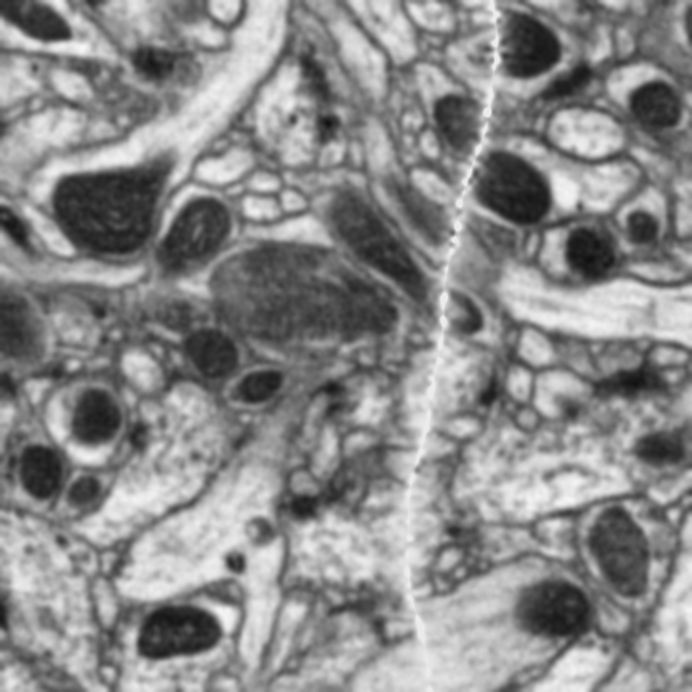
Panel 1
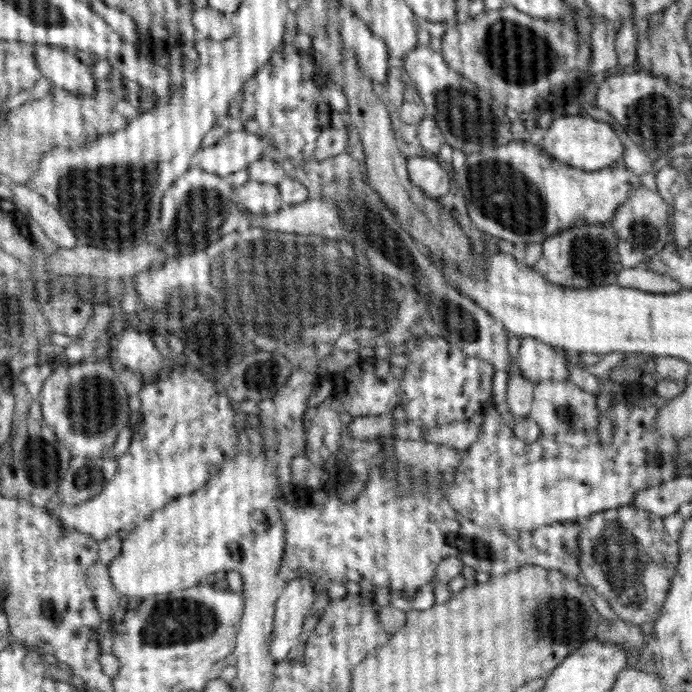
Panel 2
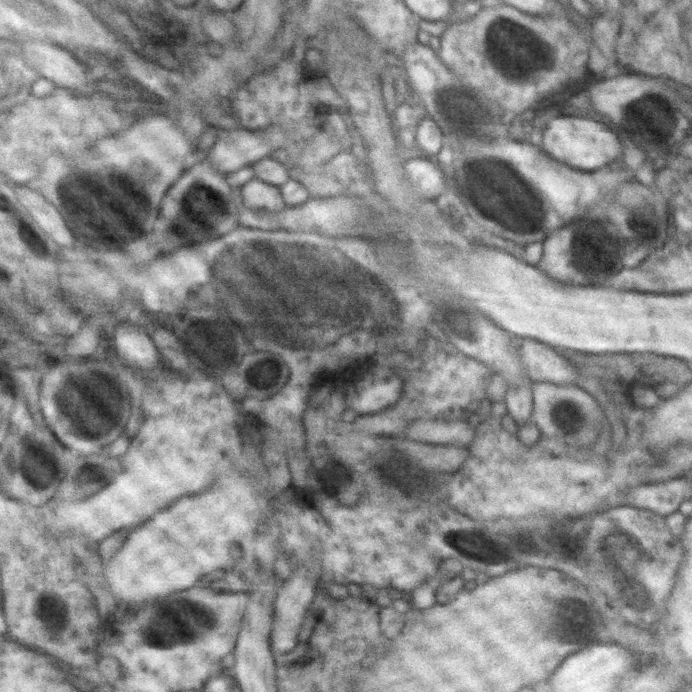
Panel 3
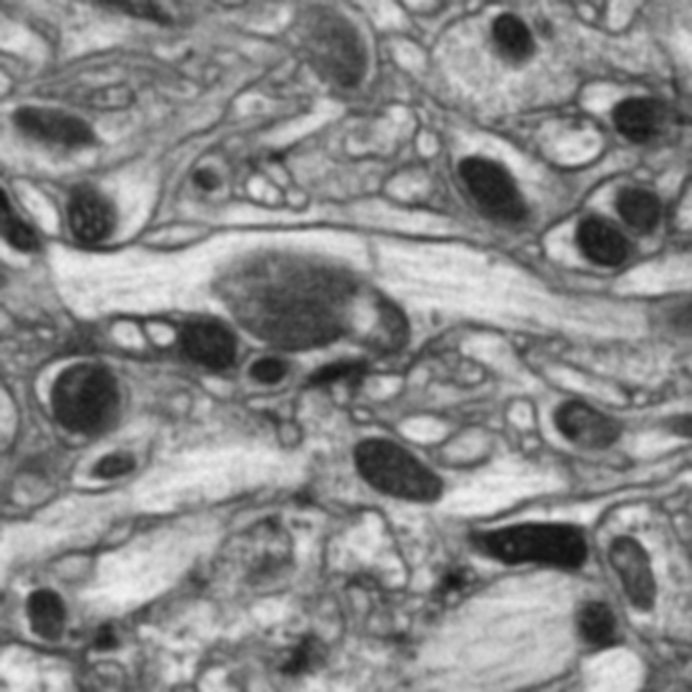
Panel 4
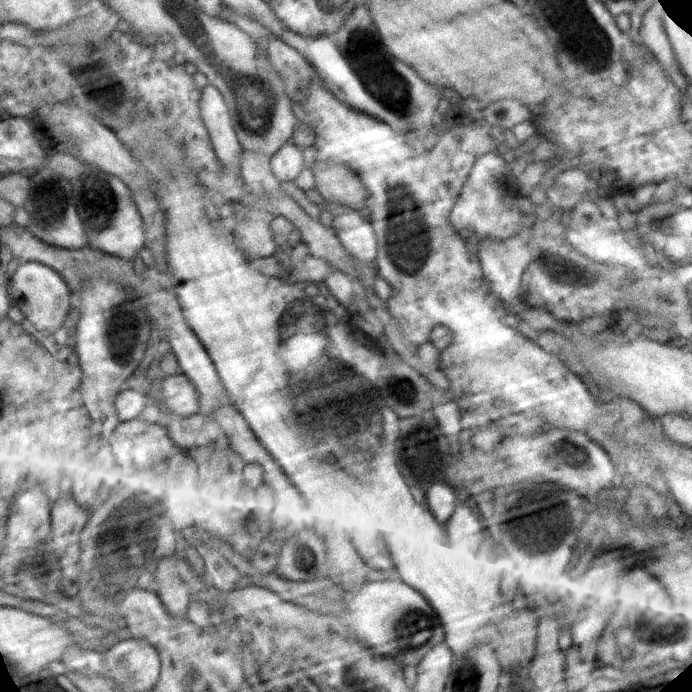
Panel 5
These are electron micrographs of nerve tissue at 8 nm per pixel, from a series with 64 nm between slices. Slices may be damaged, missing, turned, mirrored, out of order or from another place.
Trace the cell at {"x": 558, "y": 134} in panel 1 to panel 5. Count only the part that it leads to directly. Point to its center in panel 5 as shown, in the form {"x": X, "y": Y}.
{"x": 42, "y": 296}

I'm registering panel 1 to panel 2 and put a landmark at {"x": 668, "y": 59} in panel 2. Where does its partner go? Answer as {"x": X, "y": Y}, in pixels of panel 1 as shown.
{"x": 669, "y": 49}

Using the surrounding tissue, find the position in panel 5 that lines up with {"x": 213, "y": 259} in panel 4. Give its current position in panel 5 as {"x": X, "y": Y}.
{"x": 350, "y": 506}

